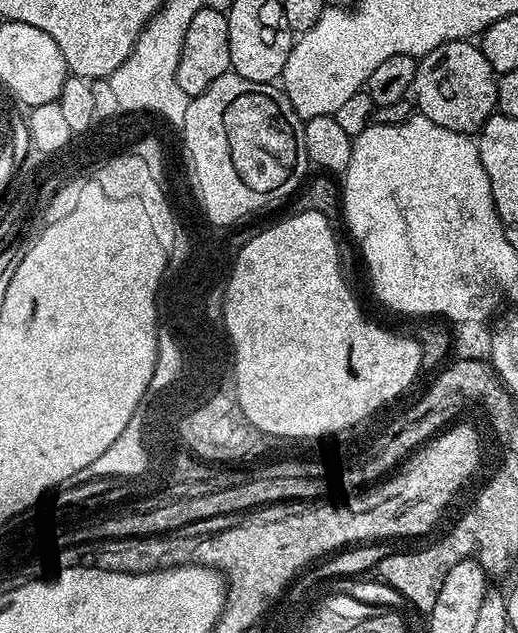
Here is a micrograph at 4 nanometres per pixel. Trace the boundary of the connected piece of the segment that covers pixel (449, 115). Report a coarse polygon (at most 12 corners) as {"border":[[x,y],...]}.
{"border":[[474,41],[418,59],[413,101],[475,136],[496,113],[497,75]]}

